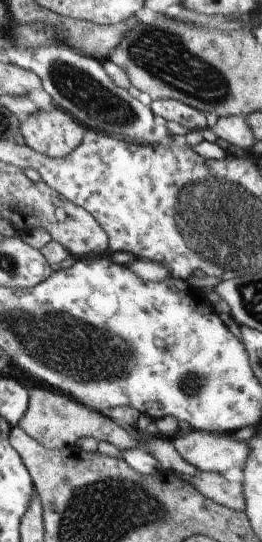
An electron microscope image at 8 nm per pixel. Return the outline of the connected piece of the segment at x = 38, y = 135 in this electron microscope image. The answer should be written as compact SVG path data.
M53 107L19 120L18 131L26 146L50 158L68 156L82 140L83 126L66 111Z

